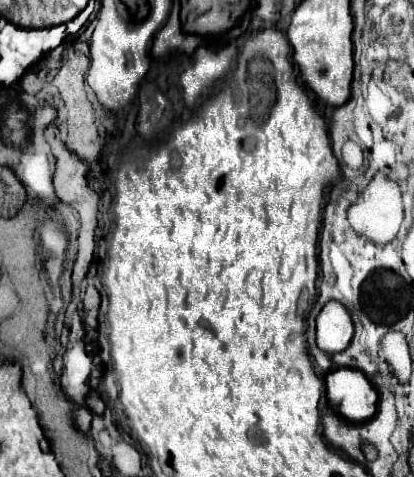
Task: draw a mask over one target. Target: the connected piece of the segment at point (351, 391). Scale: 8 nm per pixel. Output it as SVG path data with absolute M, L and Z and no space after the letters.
M338 367L326 375L326 387L328 403L344 419L360 423L376 413L376 387L362 371Z

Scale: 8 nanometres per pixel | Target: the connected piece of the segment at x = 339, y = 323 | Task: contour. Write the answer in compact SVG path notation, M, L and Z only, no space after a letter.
M328 301L320 315L316 317L316 343L318 347L334 355L338 351L344 351L354 335L354 325L350 319L350 313L346 307L338 301Z

